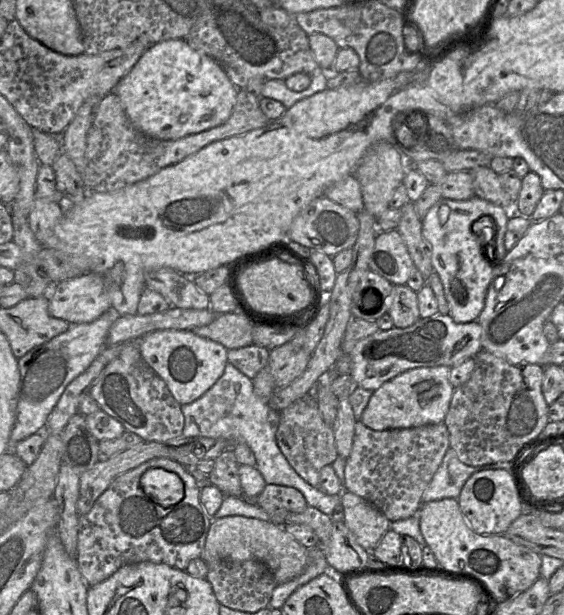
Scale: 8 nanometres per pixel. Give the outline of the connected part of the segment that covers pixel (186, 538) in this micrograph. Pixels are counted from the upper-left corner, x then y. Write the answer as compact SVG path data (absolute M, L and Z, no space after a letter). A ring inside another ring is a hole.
M157 458L118 476L96 500L90 512L80 517L76 560L79 570L89 587L111 577L121 567L143 562L162 563L186 571L191 560L201 558L208 530L213 518L209 517L200 501L201 485L189 470L178 462ZM151 468L162 468L176 473L184 483L185 495L175 506L163 507L154 503L140 486L141 476Z

